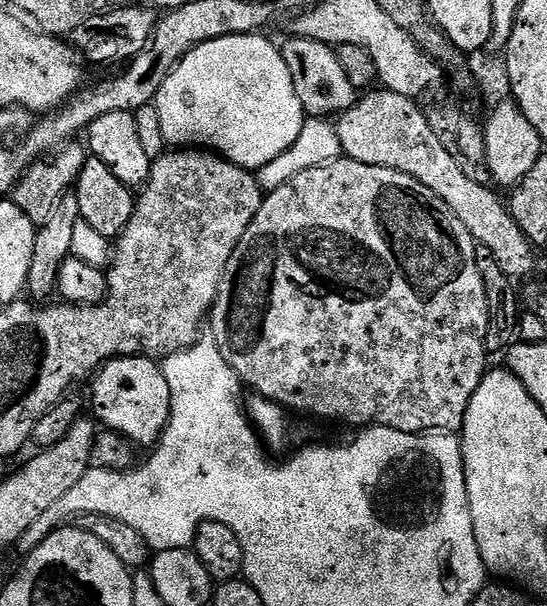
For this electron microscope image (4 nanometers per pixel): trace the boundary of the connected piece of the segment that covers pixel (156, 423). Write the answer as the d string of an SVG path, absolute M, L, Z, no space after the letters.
M119 356L107 360L93 377L93 419L107 433L120 436L135 446L157 445L170 420L170 391L159 361L146 356Z

